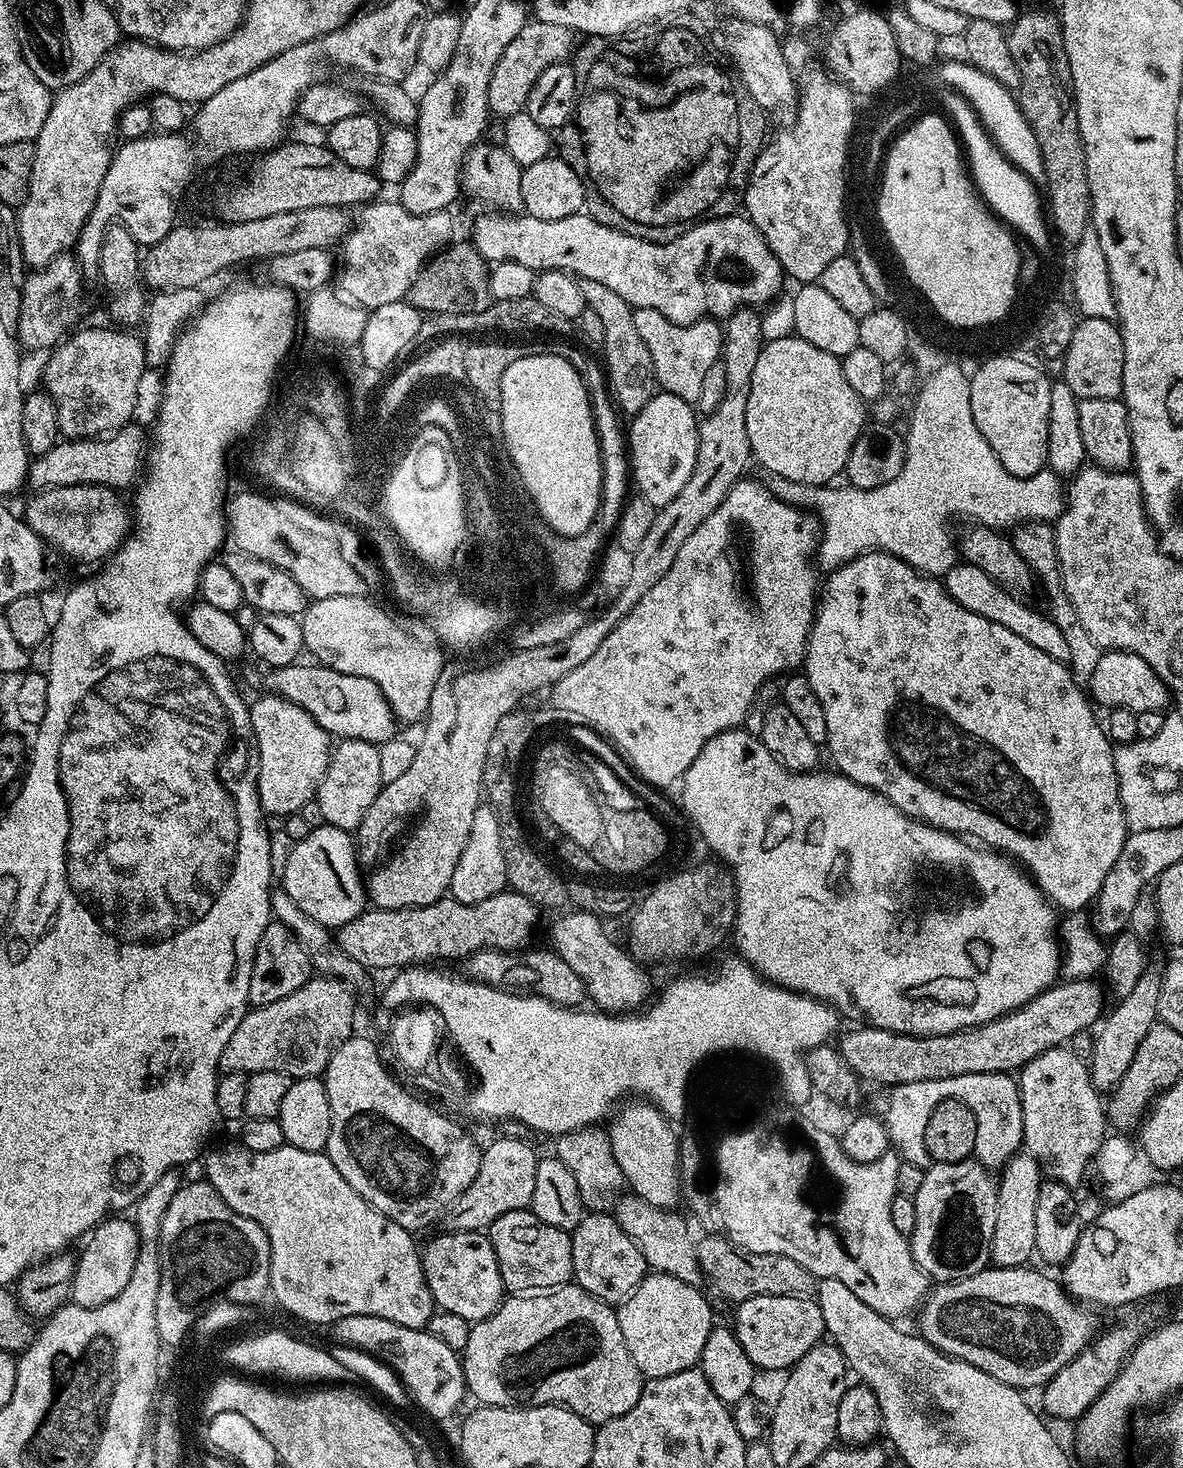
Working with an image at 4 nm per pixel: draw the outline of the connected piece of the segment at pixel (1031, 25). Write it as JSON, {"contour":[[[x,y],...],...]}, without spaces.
{"contour":[[[1032,8],[1029,12],[1021,11],[1007,33],[1010,54],[1014,54],[1020,75],[1020,109],[1034,130],[1034,138],[1038,138],[1038,150],[1042,150],[1042,162],[1046,165],[1043,187],[1048,191],[1046,212],[1051,227],[1056,236],[1058,234],[1064,240],[1079,242],[1090,231],[1092,200],[1088,196],[1086,154],[1082,134],[1078,130],[1076,98],[1072,94],[1072,78],[1064,35],[1060,33],[1060,21],[1053,13],[1051,16],[1040,8]]]}

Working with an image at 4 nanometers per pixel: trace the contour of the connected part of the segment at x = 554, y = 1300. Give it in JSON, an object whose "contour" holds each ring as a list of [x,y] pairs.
{"contour":[[[575,1282],[563,1284],[561,1288],[545,1291],[543,1294],[512,1294],[500,1301],[499,1308],[494,1314],[490,1314],[484,1320],[477,1320],[470,1330],[470,1342],[466,1342],[462,1353],[464,1365],[464,1383],[467,1391],[481,1405],[493,1404],[499,1408],[511,1408],[513,1406],[531,1406],[533,1404],[559,1404],[561,1408],[568,1408],[574,1414],[578,1414],[583,1420],[587,1420],[593,1426],[599,1426],[610,1422],[610,1418],[618,1418],[618,1414],[626,1414],[644,1389],[645,1377],[640,1375],[634,1358],[630,1358],[630,1350],[626,1350],[626,1338],[622,1338],[622,1326],[618,1326],[616,1317],[617,1309],[597,1296],[591,1296],[586,1290],[579,1288]]]}

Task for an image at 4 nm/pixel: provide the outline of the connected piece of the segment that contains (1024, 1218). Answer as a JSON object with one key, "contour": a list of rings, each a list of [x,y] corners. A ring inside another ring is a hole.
{"contour":[[[1021,1150],[1008,1159],[998,1176],[996,1197],[998,1218],[994,1221],[991,1263],[998,1268],[1023,1268],[1033,1259],[1036,1251],[1034,1222],[1037,1220],[1035,1207],[1038,1206],[1039,1186],[1042,1181],[1040,1164]]]}

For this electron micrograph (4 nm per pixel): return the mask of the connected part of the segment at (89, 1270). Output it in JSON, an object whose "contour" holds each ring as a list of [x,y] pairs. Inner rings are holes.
{"contour":[[[120,1214],[107,1220],[101,1220],[90,1235],[83,1241],[84,1249],[75,1257],[76,1269],[72,1279],[71,1303],[93,1308],[106,1306],[110,1298],[118,1298],[134,1274],[134,1262],[138,1262],[140,1253],[140,1235],[131,1219],[123,1220]]]}

